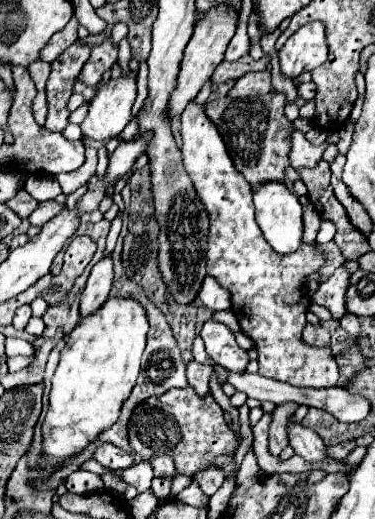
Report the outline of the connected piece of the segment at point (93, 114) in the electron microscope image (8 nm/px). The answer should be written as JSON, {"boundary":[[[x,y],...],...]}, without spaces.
{"boundary":[[[136,73],[100,83],[90,101],[88,115],[82,121],[84,137],[106,141],[118,137],[132,119],[132,105],[136,99]]]}

